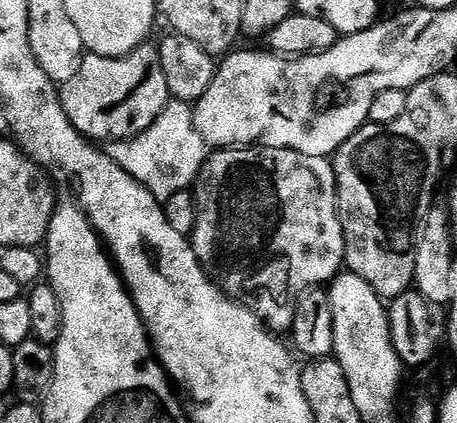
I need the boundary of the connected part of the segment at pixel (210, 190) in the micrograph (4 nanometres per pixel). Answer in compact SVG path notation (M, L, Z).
M263 144L257 145L255 148L220 148L215 152L209 153L207 160L204 162L204 167L200 169L200 175L196 178L194 183L194 193L196 196L196 228L190 235L190 241L192 247L195 248L197 256L200 258L201 264L203 264L205 270L209 275L222 287L225 294L230 298L236 299L237 302L243 302L245 306L252 307L256 311L259 318L264 320L265 326L271 328L273 331L281 332L280 330L287 331L291 327L294 320L294 312L296 311L295 301L309 289L313 284L328 284L337 274L341 273L342 267L345 265L344 261L344 229L340 223L340 209L336 207L336 173L332 167L331 161L328 158L322 156L306 156L302 152L294 152L287 148L270 148Z

